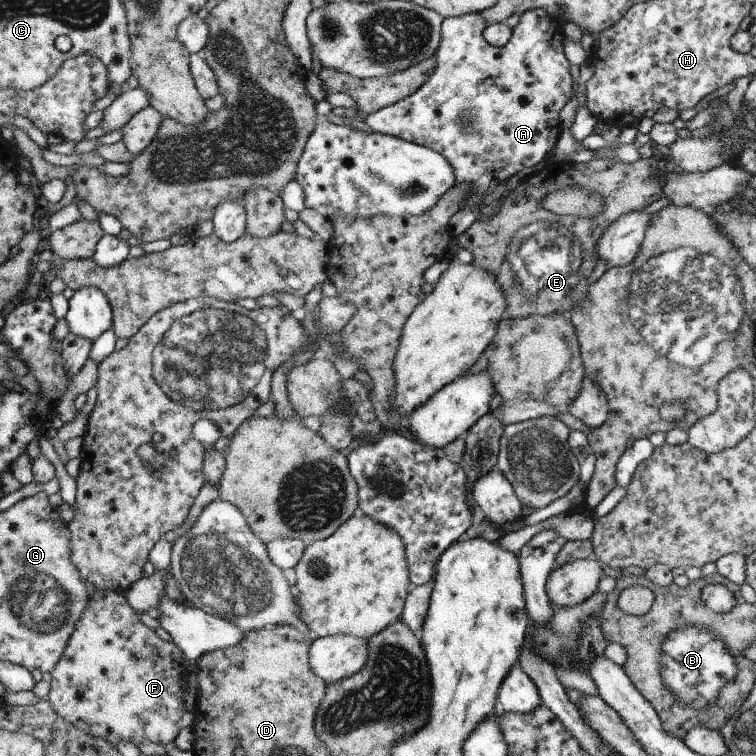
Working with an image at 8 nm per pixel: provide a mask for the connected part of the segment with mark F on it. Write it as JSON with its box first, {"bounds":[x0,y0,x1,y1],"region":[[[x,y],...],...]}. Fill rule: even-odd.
{"bounds":[47,589,194,747],"region":[[[92,589],[94,596],[92,600],[86,604],[86,610],[82,614],[81,620],[77,623],[73,636],[70,638],[70,642],[66,645],[65,654],[62,654],[62,658],[58,661],[57,666],[54,666],[52,672],[50,672],[52,679],[50,682],[50,692],[48,693],[47,700],[50,701],[50,706],[54,709],[54,712],[71,722],[90,736],[94,738],[103,738],[106,742],[116,747],[116,744],[121,741],[132,742],[136,746],[144,742],[152,742],[156,744],[170,744],[178,732],[184,728],[184,726],[191,726],[194,716],[192,712],[188,714],[188,710],[184,710],[184,694],[182,694],[182,678],[184,678],[184,672],[186,672],[186,658],[184,658],[184,652],[174,644],[174,641],[168,642],[168,640],[162,640],[156,634],[155,629],[151,629],[144,625],[142,621],[138,619],[136,611],[129,604],[129,600],[122,592],[116,592],[114,590],[95,590]]]}

